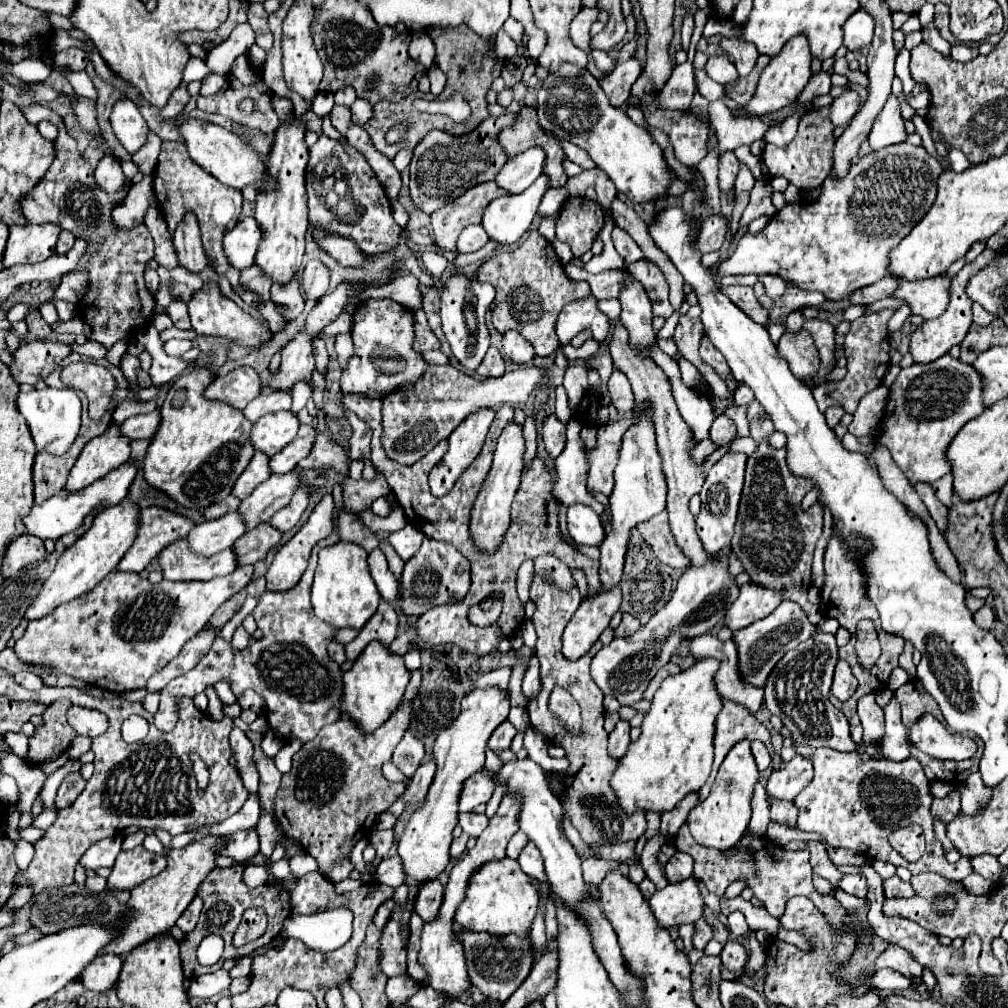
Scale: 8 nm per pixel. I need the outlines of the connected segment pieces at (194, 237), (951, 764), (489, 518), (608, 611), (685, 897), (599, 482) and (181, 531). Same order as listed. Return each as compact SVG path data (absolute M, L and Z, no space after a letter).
M186 213L174 231L174 247L178 251L178 263L190 271L202 271L206 267L206 253L200 239L200 227L194 213Z
M974 737L976 743L978 743L978 751L972 759L966 759L962 763L956 763L956 761L942 761L942 759L934 759L929 755L924 755L922 751L916 748L914 745L910 746L910 753L916 757L924 771L926 771L926 777L930 781L934 779L942 779L942 781L954 781L954 783L964 783L968 779L970 773L976 773L978 771L978 761L982 757L982 751L984 751L984 743L980 737Z
M510 421L500 439L498 439L498 447L496 447L496 453L494 453L494 463L492 463L492 471L490 471L490 477L486 479L484 487L480 489L478 493L478 499L472 507L472 519L470 519L470 531L474 535L474 541L478 545L478 549L486 551L486 553L492 553L504 531L508 529L508 523L510 523L510 503L514 499L514 493L518 491L518 481L520 481L520 473L522 473L522 467L524 467L524 453L526 453L526 441L524 441L524 427L516 421Z
M618 587L602 591L600 595L582 601L564 629L564 657L576 659L588 653L588 649L596 643L600 633L608 627L610 617L620 609L620 601L622 593Z
M690 877L682 883L670 883L662 891L650 897L654 917L662 927L674 927L682 923L694 923L704 913L704 897L698 887L698 879Z
M624 417L616 423L602 425L596 435L596 447L584 449L586 461L590 465L588 479L586 479L590 491L604 493L606 497L612 493L612 487L614 487L612 471L618 461L618 449L622 443L622 435L630 427L630 421L634 421L634 417Z
M146 507L134 545L122 557L118 571L140 573L170 543L184 539L196 523L166 507Z

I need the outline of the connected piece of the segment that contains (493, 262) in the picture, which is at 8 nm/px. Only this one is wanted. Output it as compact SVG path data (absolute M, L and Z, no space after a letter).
M538 229L530 231L524 243L514 251L498 251L484 261L478 275L480 283L490 283L496 289L496 307L492 309L494 327L500 333L506 333L508 329L522 333L532 341L536 355L540 357L552 355L560 345L554 325L562 307L590 295L590 285L586 281L572 281L566 277L552 243L546 241Z

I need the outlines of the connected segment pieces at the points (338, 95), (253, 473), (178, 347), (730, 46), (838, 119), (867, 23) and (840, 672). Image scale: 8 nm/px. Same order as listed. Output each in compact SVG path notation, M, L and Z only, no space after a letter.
M346 87L346 89L340 89L340 91L336 91L336 93L334 93L334 99L336 99L336 103L350 107L350 105L354 103L354 99L356 99L356 93L354 93L354 89Z
M256 451L250 465L242 473L242 477L238 477L238 481L236 481L234 489L232 489L232 495L236 495L238 499L246 499L270 475L272 475L270 457L266 453L262 453L262 451Z
M176 339L176 341L166 342L164 344L165 352L174 357L181 357L192 348L192 343L187 339Z
M722 39L720 49L728 55L734 57L734 65L738 69L739 76L748 75L758 59L758 49L752 43L744 43L738 39Z
M850 89L848 93L836 97L830 105L830 123L834 127L842 127L846 125L858 111L860 103L858 103L858 93L854 89Z
M858 9L844 25L844 45L850 51L858 51L862 47L868 47L874 35L874 19L866 13L866 9Z
M840 659L838 665L836 665L836 671L834 671L832 695L834 695L836 699L840 699L840 701L848 701L848 699L854 695L856 687L858 687L858 681L856 681L856 677L852 675L850 665Z

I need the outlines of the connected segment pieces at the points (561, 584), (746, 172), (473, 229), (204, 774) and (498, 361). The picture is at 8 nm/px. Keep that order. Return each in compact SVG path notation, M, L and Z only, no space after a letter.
M541 555L534 560L534 570L542 578L550 578L561 590L577 586L568 567L552 555Z
M741 163L740 170L735 181L736 196L731 221L732 236L734 236L739 230L739 221L742 217L744 210L748 205L750 193L756 181L757 180L753 177L748 167Z
M482 225L466 227L458 237L458 253L472 253L488 243L488 235Z
M194 757L194 773L198 777L198 787L202 791L206 787L206 781L208 781L208 769L206 769L206 765L202 765L200 757Z
M490 347L482 359L482 363L476 369L478 375L482 377L498 377L504 373L504 359L496 347Z

